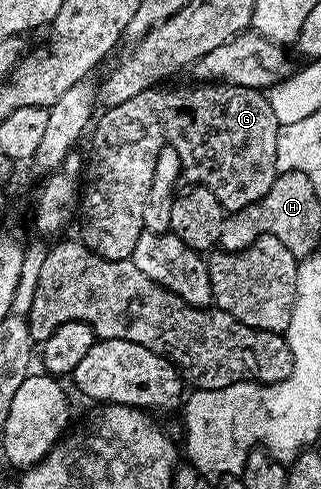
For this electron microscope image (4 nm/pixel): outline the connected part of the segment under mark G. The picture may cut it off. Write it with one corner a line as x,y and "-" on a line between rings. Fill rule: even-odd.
206,81
204,84
194,84
195,86
177,86
174,90
161,90
162,88
150,88
139,92
139,96
131,96
131,100
127,100
118,106
110,106
104,112
105,115
101,119
96,119
93,130
93,151
89,154
89,167
85,170
85,182
83,178
83,193
79,198
79,219
81,218
81,234
79,241
85,245
91,252
95,252
100,258
107,260
129,260
132,259
135,252
135,244
139,240
139,236
143,233
143,202
147,197
147,190
151,188
151,180
155,173
156,154
164,146
174,146
178,150
182,164
187,170
187,178
193,184
200,184
207,187
211,192
215,192
215,200
219,200
221,207
227,212
234,210
242,210
251,204
255,204
259,200
263,200
263,196
267,196
267,192
271,188
271,184
275,184
279,173
277,161
275,160
275,152
277,151
277,132
278,125
275,120
275,112
271,112
271,104
268,97
260,89
251,87
239,87
230,84
222,84
220,81

